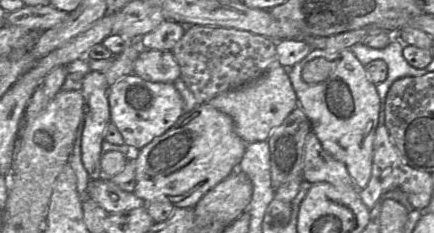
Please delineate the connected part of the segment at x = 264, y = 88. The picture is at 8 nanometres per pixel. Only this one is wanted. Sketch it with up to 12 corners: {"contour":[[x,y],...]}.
{"contour":[[278,61],[209,104],[246,144],[267,141],[300,107]]}

